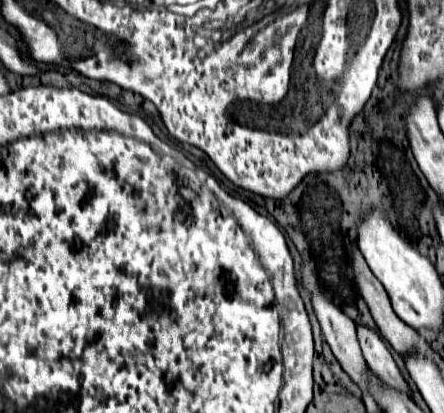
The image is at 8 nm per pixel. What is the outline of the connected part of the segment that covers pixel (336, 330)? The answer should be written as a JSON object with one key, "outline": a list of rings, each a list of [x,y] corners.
{"outline":[[[303,261],[301,263],[301,277],[299,277],[299,285],[307,291],[307,295],[309,295],[309,299],[311,299],[311,305],[313,305],[313,311],[315,311],[315,315],[317,315],[317,319],[319,319],[319,323],[321,323],[321,331],[323,331],[323,337],[325,337],[325,341],[329,343],[329,347],[331,347],[331,351],[333,351],[333,355],[337,357],[337,361],[341,363],[341,367],[343,367],[343,371],[361,387],[361,391],[363,391],[363,371],[367,369],[367,363],[365,363],[365,359],[363,359],[363,355],[361,355],[361,349],[359,349],[359,343],[357,343],[357,335],[355,335],[355,323],[339,309],[339,307],[335,307],[327,297],[325,297],[325,293],[321,291],[321,285],[319,285],[319,279],[317,279],[317,275],[313,273],[313,269],[311,269],[311,265],[307,263],[307,261]]]}

